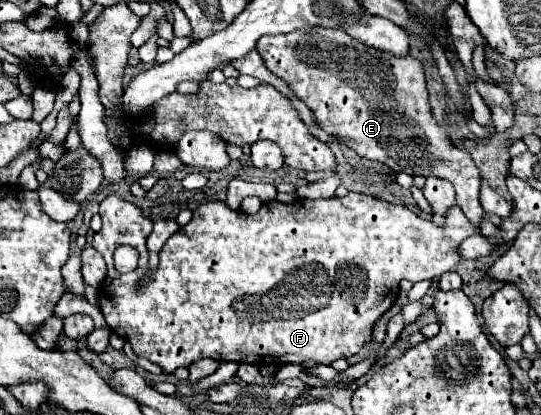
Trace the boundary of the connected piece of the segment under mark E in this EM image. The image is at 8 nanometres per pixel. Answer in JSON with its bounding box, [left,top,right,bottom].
[256,29,484,231]

